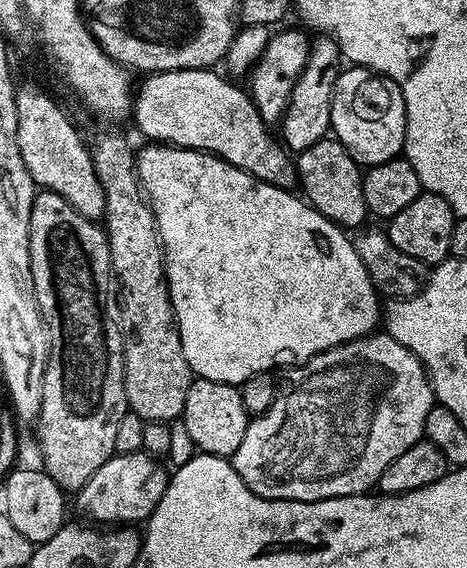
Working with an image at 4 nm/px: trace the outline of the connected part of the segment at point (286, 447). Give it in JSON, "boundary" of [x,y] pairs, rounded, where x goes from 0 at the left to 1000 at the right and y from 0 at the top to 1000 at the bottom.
{"boundary":[[[807,581],[792,590],[771,592],[767,599],[728,606],[724,613],[704,613],[679,627],[668,627],[649,648],[651,651],[630,653],[636,657],[627,662],[627,685],[621,690],[604,688],[561,732],[535,738],[520,764],[520,778],[512,778],[512,792],[503,792],[495,805],[499,826],[544,870],[561,873],[567,880],[698,880],[788,868],[805,854],[812,835],[820,835],[820,827],[829,827],[829,820],[837,820],[837,813],[846,813],[846,806],[854,806],[863,792],[895,782],[910,766],[914,729],[931,710],[927,681],[919,678],[919,665],[910,660],[910,643],[895,627],[880,623],[880,616],[872,616],[872,609],[846,602],[846,595],[837,595],[831,585]]]}

